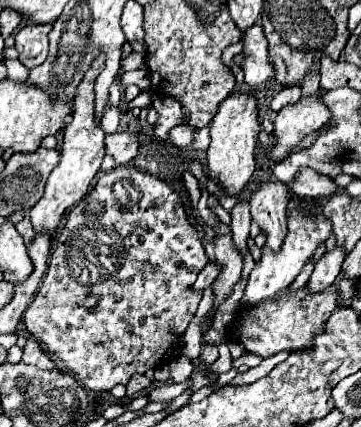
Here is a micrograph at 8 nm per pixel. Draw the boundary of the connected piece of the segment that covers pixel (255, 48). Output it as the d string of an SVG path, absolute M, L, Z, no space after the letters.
M255 22L253 28L243 32L243 74L245 74L245 84L251 88L259 88L273 80L275 68L269 64L269 42L263 34L261 22Z

